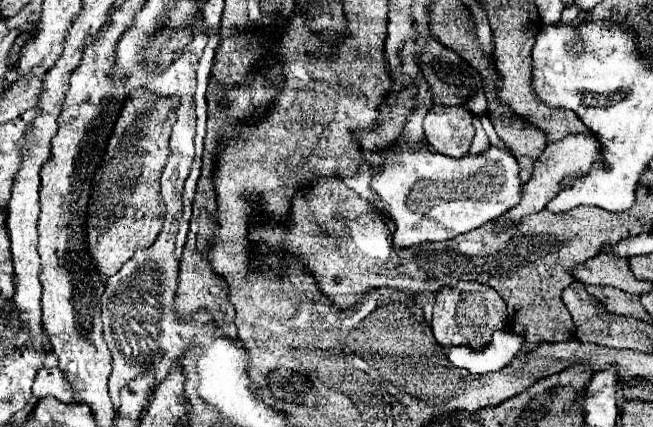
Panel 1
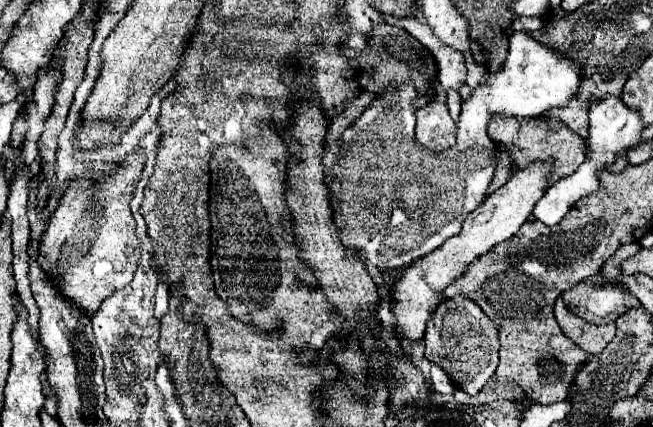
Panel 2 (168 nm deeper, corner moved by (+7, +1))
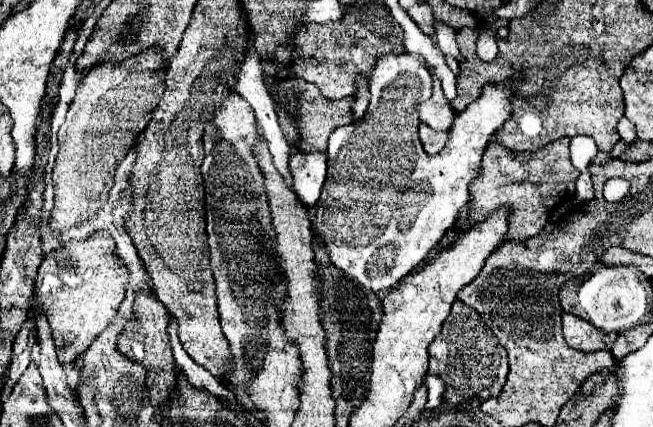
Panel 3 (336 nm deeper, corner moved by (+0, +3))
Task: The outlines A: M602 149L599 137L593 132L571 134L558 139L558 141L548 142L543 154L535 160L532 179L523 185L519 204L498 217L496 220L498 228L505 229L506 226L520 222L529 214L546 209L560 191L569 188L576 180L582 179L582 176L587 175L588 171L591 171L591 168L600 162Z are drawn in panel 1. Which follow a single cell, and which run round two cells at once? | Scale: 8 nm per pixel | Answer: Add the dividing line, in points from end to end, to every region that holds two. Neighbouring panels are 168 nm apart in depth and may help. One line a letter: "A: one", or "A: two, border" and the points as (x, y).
A: one

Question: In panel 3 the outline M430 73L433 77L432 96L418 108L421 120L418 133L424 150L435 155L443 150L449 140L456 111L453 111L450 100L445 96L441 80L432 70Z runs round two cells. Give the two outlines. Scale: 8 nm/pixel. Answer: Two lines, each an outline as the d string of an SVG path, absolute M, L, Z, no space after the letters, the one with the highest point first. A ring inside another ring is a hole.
M430 70L433 77L432 96L422 102L418 108L418 116L421 123L428 124L436 130L450 130L456 111L451 108L450 100L447 99L441 85L441 80Z
M421 123L419 126L418 133L424 150L432 155L441 152L450 137L450 130L436 130L424 123Z

